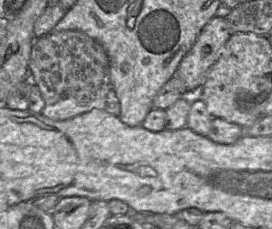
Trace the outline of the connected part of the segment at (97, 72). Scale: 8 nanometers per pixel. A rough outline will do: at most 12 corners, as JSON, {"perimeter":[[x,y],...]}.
{"perimeter":[[77,30],[36,38],[43,116],[119,116],[103,47]]}

